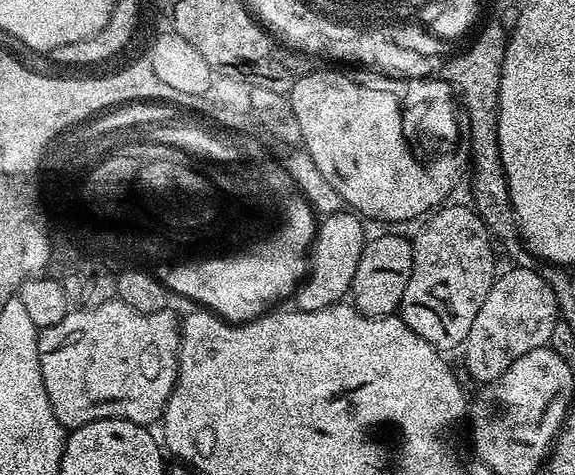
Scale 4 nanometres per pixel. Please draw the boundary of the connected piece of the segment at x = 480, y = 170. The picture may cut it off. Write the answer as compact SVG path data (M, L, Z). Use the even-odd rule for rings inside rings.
M484 24L479 34L456 57L442 62L441 77L447 80L461 102L461 109L467 112L465 129L471 132L471 149L475 152L475 181L473 180L473 208L487 225L488 234L496 242L504 241L507 249L516 257L521 268L535 269L537 258L519 236L519 225L507 190L503 167L499 164L499 145L495 142L495 114L499 112L499 72L503 66L503 53L507 50L509 33L499 33L499 25Z

